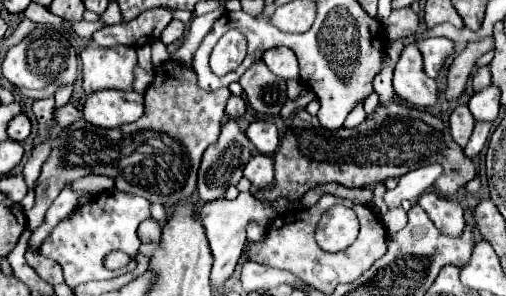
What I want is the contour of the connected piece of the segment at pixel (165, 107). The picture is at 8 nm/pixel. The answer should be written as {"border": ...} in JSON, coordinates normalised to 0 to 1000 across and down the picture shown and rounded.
{"border":[[[328,209],[308,230],[308,264],[289,304],[285,385],[265,419],[202,439],[170,405],[154,405],[154,419],[126,432],[107,473],[103,520],[83,554],[71,689],[51,716],[55,770],[71,777],[87,750],[91,709],[126,628],[174,588],[209,588],[221,601],[237,588],[241,649],[285,662],[292,682],[324,689],[328,703],[375,669],[387,628],[395,534],[403,507],[431,473],[451,324],[451,297],[399,311],[383,236]]]}

